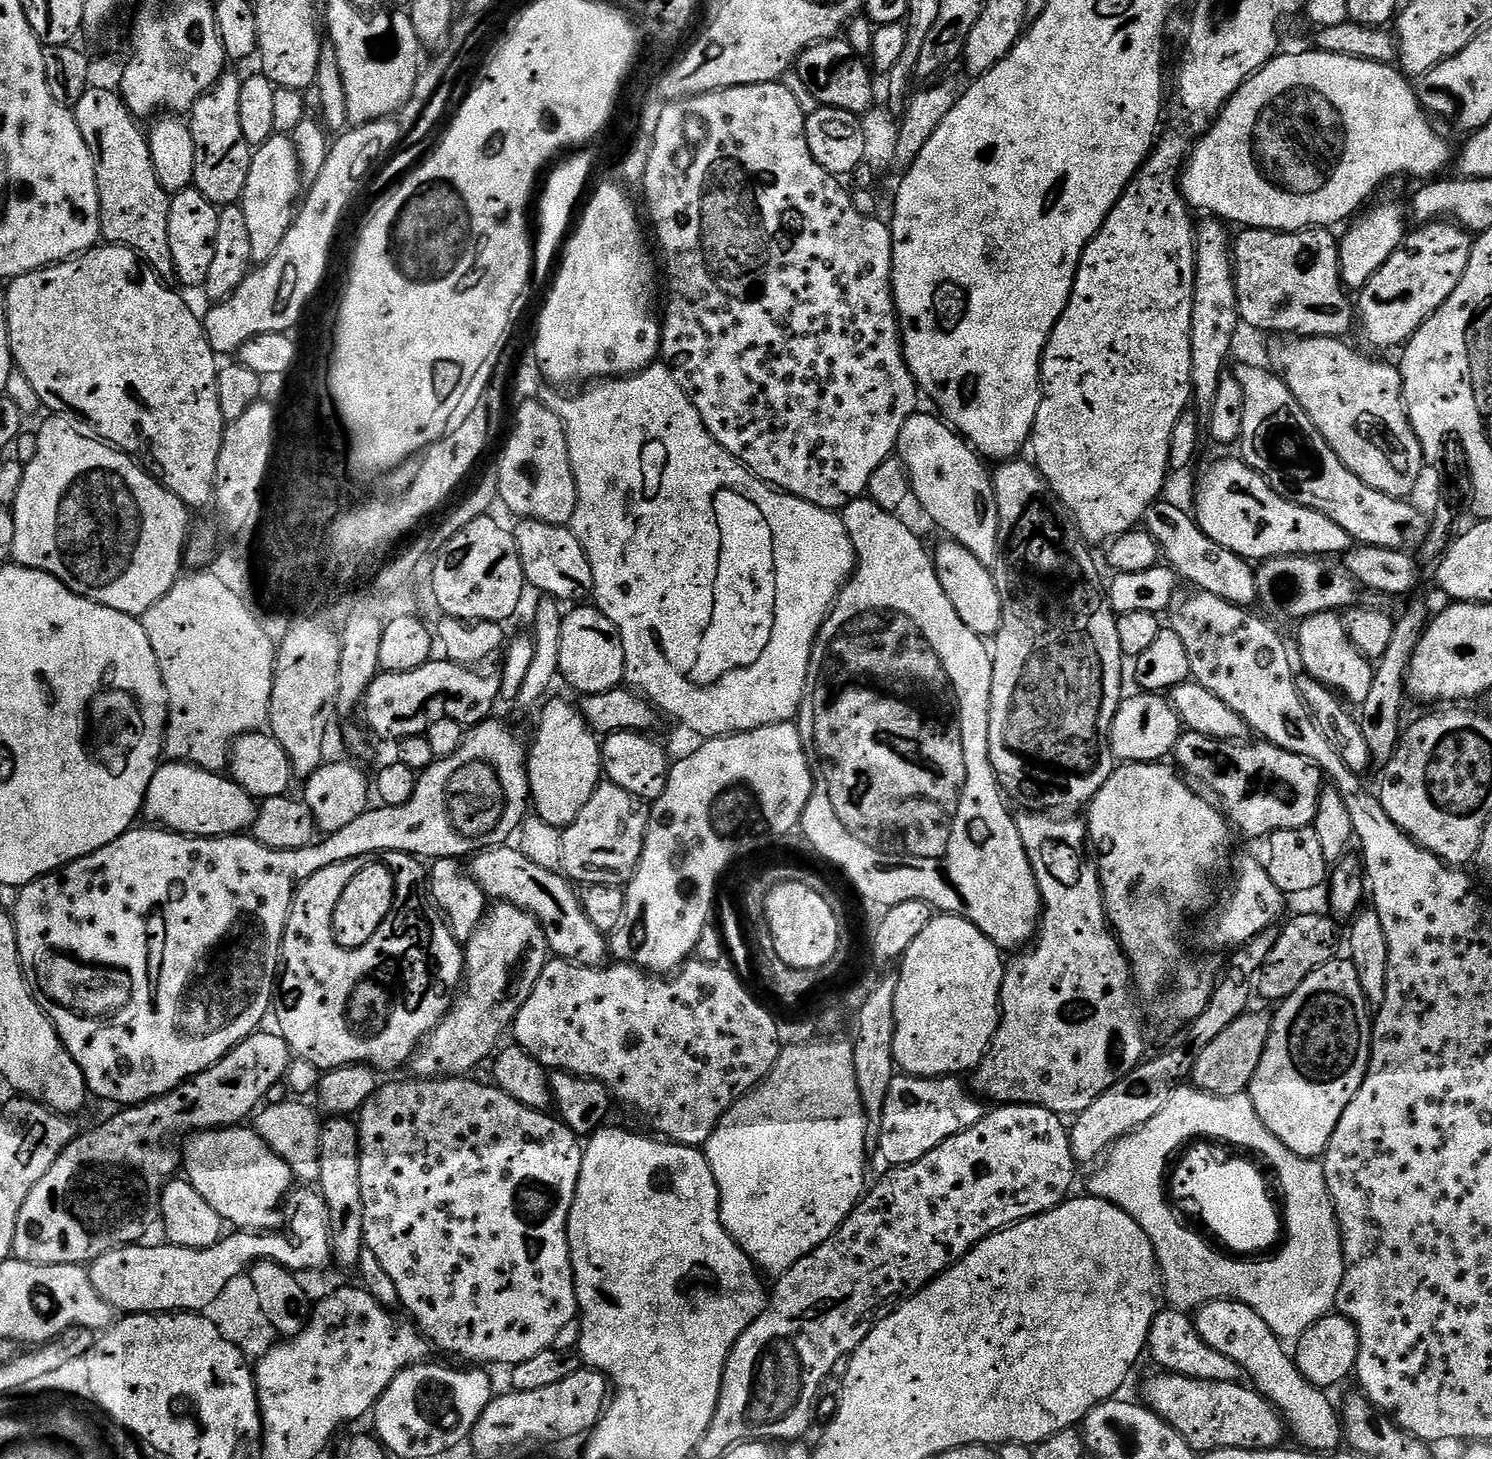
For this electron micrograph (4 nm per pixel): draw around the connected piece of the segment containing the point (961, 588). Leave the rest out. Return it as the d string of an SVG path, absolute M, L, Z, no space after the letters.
M943 542L934 548L934 559L936 561L936 573L938 582L942 582L942 590L946 590L946 598L950 598L950 603L954 605L954 610L958 610L958 618L974 630L981 638L995 637L996 631L1000 629L1004 607L1002 598L998 594L998 586L993 569L982 566L970 550L961 544Z

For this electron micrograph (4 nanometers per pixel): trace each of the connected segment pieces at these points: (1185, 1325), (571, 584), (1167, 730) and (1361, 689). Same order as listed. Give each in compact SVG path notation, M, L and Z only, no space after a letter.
M1171 1306L1165 1309L1165 1312L1164 1309L1157 1311L1155 1318L1152 1319L1146 1349L1147 1355L1152 1355L1153 1362L1157 1364L1157 1369L1202 1382L1235 1384L1241 1379L1242 1370L1238 1362L1230 1362L1230 1358L1218 1354L1214 1346L1206 1346L1206 1342L1198 1334L1195 1319L1187 1311Z
M521 519L514 531L516 545L518 546L518 554L522 562L522 570L524 571L525 581L529 585L532 584L538 591L544 592L545 597L551 598L557 602L565 602L564 600L576 600L572 602L584 602L592 596L592 587L594 586L594 574L590 562L586 558L586 554L582 550L582 546L578 542L578 538L574 538L571 527L563 524L547 524L546 522L538 522L537 520Z
M1139 694L1121 699L1112 723L1112 755L1130 764L1151 764L1173 755L1182 735L1182 725L1171 703L1160 694Z
M1339 611L1319 612L1299 621L1297 628L1300 628L1296 632L1296 648L1300 651L1299 667L1301 664L1304 667L1301 669L1307 675L1332 689L1349 705L1364 704L1366 697L1370 694L1370 686L1374 682L1374 664L1350 642L1343 615Z

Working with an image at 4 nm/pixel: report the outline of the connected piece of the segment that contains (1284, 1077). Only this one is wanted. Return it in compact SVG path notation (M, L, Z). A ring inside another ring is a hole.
M1333 958L1318 970L1314 970L1314 974L1310 974L1310 978L1306 978L1306 982L1302 982L1302 986L1298 986L1298 990L1294 990L1294 994L1290 994L1290 998L1279 1001L1277 1008L1280 1009L1272 1016L1272 1029L1270 1038L1266 1042L1266 1050L1262 1050L1262 1062L1258 1062L1258 1070L1254 1070L1254 1078L1249 1082L1246 1093L1254 1102L1254 1110L1258 1110L1258 1118L1262 1118L1262 1126L1266 1126L1266 1130L1270 1130L1270 1134L1274 1134L1274 1138L1278 1138L1278 1142L1282 1142L1282 1146L1286 1146L1286 1150L1294 1150L1294 1154L1307 1160L1323 1157L1324 1151L1330 1146L1330 1138L1334 1138L1334 1130L1338 1130L1338 1118L1342 1118L1346 1106L1350 1106L1350 1102L1354 1102L1354 1094L1358 1094L1358 1090L1366 1078L1368 1063L1372 1057L1374 1020L1370 1015L1370 1006L1362 994L1362 982L1358 982L1358 970L1354 970L1351 959L1340 959Z

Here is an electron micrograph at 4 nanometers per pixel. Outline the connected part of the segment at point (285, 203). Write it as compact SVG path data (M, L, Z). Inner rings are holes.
M274 134L253 151L250 174L246 174L246 190L242 197L242 207L250 234L250 258L253 265L259 266L274 258L278 246L282 246L282 238L286 238L292 221L296 219L301 196L298 150L291 135Z

